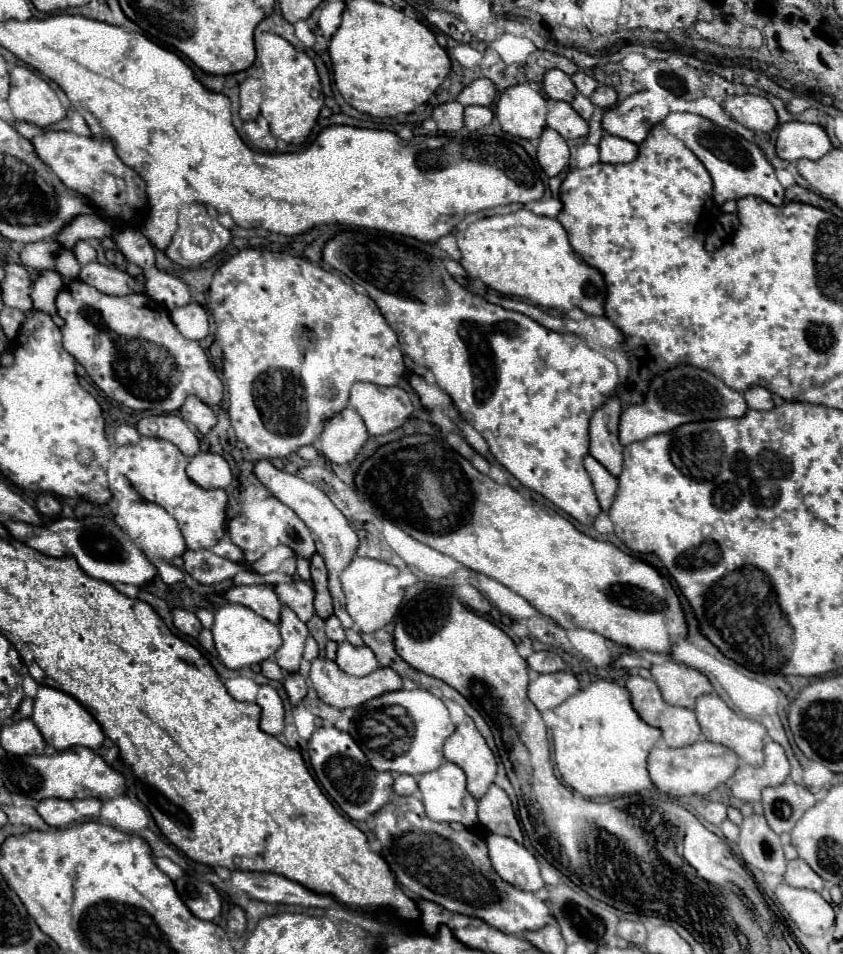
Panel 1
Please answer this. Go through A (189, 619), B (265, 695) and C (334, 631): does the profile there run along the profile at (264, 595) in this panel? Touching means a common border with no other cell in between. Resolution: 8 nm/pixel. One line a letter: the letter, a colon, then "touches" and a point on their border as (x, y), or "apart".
A: apart
B: apart
C: apart

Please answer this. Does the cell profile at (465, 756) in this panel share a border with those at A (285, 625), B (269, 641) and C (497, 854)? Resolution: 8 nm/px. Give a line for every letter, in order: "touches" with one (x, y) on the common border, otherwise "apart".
A: apart
B: apart
C: apart

